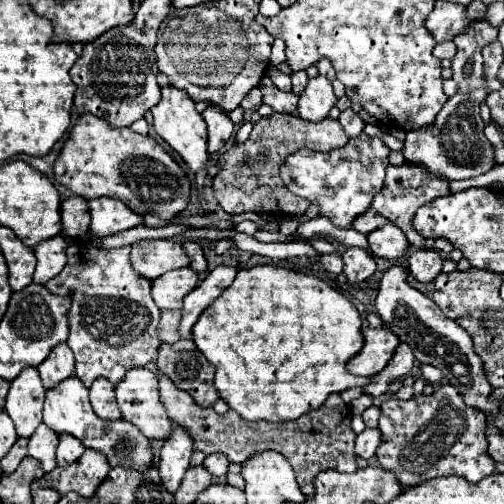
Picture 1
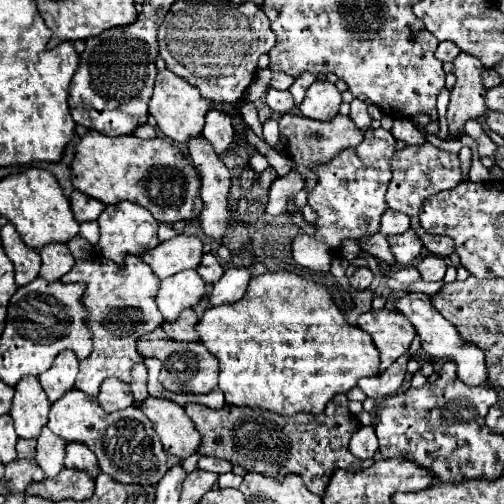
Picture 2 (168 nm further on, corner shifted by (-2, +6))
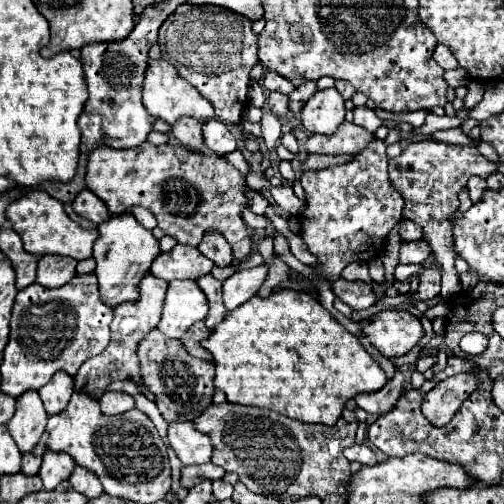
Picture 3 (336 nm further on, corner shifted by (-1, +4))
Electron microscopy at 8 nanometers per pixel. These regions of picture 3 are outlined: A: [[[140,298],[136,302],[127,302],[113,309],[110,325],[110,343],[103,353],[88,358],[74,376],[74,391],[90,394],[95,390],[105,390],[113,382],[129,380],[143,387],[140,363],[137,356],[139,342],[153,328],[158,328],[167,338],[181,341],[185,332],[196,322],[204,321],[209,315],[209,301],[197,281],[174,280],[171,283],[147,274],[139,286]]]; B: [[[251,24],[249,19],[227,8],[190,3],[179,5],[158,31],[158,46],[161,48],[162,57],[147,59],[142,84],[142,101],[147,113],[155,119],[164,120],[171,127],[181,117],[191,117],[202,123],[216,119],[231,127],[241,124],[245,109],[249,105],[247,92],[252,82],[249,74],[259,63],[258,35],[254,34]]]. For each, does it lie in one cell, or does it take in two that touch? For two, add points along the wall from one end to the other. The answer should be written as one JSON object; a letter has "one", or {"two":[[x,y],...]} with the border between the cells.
{"A":{"two":[[169,283],[166,288],[157,327]]},"B":{"two":[[161,57],[165,58],[211,104],[214,118]]}}

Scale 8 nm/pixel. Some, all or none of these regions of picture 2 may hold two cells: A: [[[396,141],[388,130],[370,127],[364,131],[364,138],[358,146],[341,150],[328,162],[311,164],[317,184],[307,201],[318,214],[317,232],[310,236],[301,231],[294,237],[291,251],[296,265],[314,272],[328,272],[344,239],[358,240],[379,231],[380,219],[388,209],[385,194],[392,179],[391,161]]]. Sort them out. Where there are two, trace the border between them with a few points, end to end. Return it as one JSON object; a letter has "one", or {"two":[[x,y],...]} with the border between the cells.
{"A":"one"}

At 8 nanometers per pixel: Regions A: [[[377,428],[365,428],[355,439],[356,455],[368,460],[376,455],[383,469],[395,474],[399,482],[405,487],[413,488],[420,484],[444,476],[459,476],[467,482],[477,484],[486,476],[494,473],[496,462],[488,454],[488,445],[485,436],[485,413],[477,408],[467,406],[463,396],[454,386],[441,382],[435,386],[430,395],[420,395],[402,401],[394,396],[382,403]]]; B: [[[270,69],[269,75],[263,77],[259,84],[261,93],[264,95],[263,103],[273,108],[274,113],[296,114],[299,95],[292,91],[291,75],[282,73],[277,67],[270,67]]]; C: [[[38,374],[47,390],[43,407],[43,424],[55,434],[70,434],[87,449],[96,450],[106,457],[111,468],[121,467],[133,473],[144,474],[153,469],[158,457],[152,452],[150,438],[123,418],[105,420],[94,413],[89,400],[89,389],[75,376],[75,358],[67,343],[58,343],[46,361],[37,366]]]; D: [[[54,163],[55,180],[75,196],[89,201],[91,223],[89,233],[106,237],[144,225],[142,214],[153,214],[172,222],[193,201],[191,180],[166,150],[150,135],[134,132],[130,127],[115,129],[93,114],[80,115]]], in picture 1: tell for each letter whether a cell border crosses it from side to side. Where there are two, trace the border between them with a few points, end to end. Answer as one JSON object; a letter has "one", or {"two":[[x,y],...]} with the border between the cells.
{"A":{"two":[[377,428],[380,441],[375,451],[376,454]]},"B":{"two":[[268,76],[283,91],[291,91]]},"C":{"two":[[74,375],[60,381],[54,387],[47,390]]},"D":{"two":[[88,200],[103,196],[116,197],[135,212],[141,214]]}}

